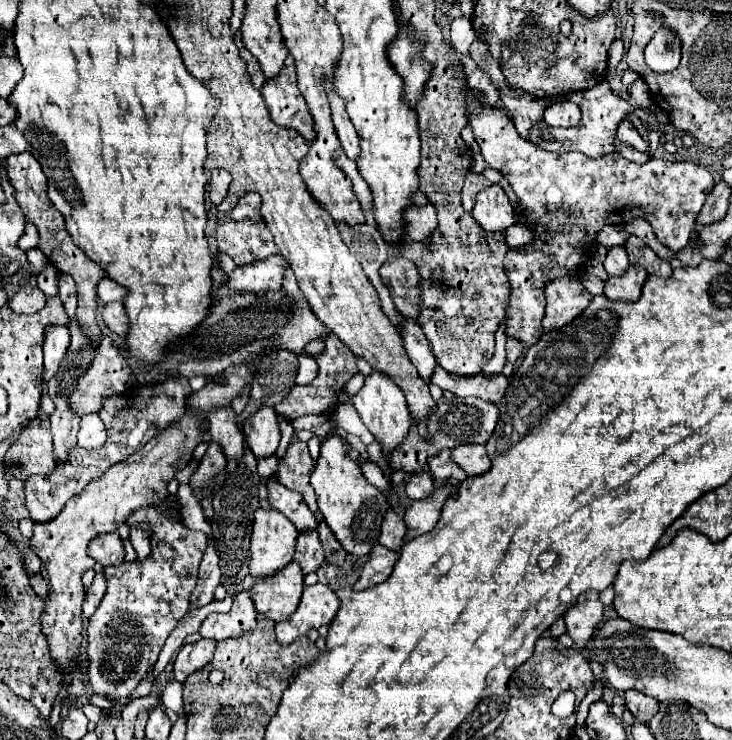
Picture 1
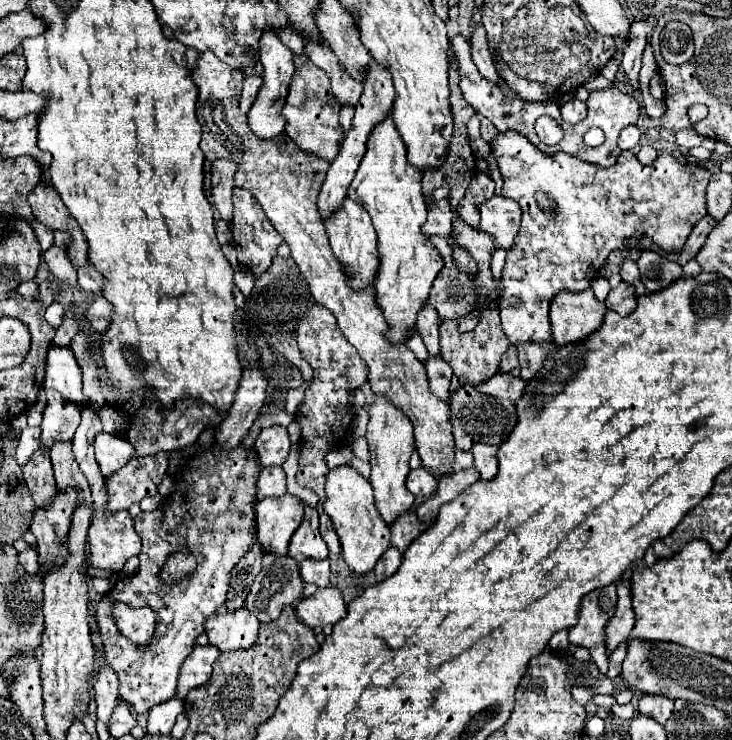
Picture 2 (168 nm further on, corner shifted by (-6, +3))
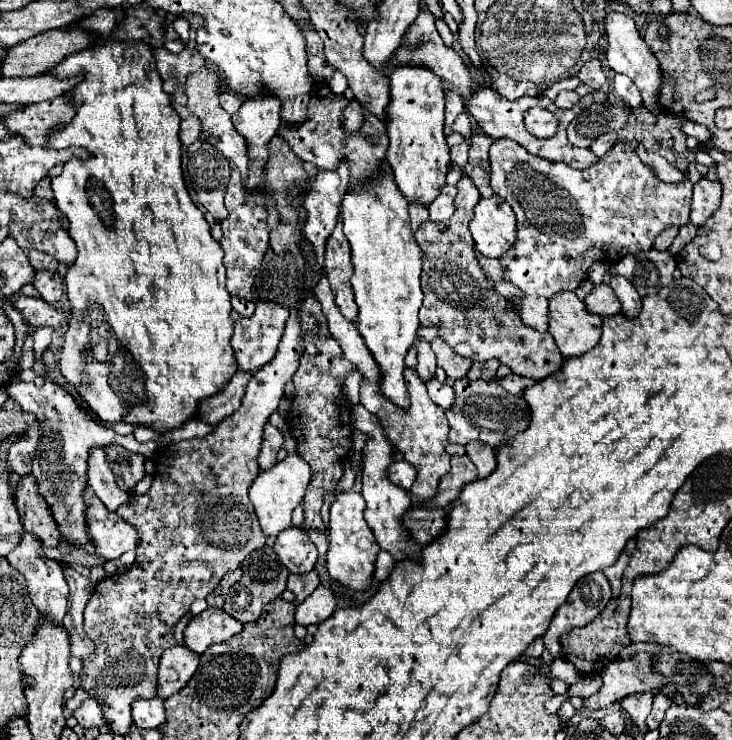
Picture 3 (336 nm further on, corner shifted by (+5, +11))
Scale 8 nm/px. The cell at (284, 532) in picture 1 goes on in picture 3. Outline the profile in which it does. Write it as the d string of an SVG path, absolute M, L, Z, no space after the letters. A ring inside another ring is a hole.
M288 454L282 462L276 462L270 470L258 474L254 484L250 486L250 500L254 504L260 528L266 536L278 536L280 530L292 524L292 510L302 502L306 486L310 482L310 474L310 466L298 454Z

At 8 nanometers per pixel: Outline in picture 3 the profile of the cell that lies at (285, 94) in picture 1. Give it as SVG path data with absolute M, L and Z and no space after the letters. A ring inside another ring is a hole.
M326 84L324 86L314 86L312 98L308 104L308 120L304 124L296 124L296 128L284 128L280 126L278 134L290 144L296 156L300 156L306 162L312 162L318 168L336 168L340 158L348 158L350 164L350 182L354 180L368 180L370 176L376 174L380 168L386 148L388 148L388 136L386 136L386 126L380 118L366 114L366 122L358 134L348 134L340 126L340 116L346 106L344 96L336 96Z

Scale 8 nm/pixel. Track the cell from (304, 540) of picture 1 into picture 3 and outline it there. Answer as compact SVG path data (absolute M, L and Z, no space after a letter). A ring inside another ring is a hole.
M308 572L306 576L296 576L296 574L290 574L288 576L288 590L292 590L296 594L296 600L294 604L300 604L308 592L312 592L316 586L320 584L320 578L318 578L318 572Z

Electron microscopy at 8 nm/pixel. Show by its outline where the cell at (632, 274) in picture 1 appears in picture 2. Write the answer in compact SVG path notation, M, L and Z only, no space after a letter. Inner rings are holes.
M619 284L615 288L611 288L609 296L605 298L605 306L613 312L617 312L619 316L629 316L635 306L637 306L637 300L635 300L635 294L631 292L631 288L627 288L627 284Z

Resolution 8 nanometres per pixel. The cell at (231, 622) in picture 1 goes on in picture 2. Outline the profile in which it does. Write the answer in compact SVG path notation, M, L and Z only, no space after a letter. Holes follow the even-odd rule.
M245 608L227 612L225 616L211 614L205 620L205 634L209 644L221 652L249 648L257 640L259 620Z

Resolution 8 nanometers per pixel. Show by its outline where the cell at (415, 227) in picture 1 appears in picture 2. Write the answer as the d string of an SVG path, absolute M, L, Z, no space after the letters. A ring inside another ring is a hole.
M449 198L439 200L439 204L433 204L429 208L427 224L423 226L423 234L427 236L449 236L451 234L451 222L453 222L453 212Z

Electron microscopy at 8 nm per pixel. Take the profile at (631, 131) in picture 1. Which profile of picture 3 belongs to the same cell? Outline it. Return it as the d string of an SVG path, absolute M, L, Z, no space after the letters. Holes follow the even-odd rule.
M606 132L606 134L600 136L590 148L592 148L592 152L594 152L596 156L604 156L604 154L614 146L614 142L616 142L616 132Z

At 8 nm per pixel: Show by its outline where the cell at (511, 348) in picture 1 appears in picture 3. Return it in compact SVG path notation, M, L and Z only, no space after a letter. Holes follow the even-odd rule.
M486 360L486 362L476 362L474 368L468 372L470 380L492 380L496 376L500 362L498 360Z

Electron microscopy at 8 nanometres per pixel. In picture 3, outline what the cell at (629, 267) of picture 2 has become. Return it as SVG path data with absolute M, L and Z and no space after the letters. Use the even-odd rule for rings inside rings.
M614 274L610 278L610 286L612 290L616 292L620 304L622 304L622 312L628 316L628 318L636 318L636 314L640 312L642 308L642 302L640 302L640 294L636 292L636 288L624 278L624 276L618 276Z

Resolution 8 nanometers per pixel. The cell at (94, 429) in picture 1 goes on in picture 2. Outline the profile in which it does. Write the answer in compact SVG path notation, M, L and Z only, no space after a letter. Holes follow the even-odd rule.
M99 432L95 438L95 458L101 468L103 478L111 478L119 468L123 468L135 456L135 448L127 440L107 436Z

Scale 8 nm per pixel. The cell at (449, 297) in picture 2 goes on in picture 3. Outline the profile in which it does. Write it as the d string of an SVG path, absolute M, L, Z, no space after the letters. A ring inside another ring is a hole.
M466 174L456 188L456 212L452 218L444 224L426 222L416 230L416 240L426 254L422 268L424 304L420 308L420 326L440 326L440 338L444 338L460 356L474 362L498 358L502 364L510 366L514 374L542 380L544 376L554 374L564 358L552 336L524 326L508 304L508 298L492 290L494 282L478 266L474 240L468 230L472 208L480 200L480 192Z

